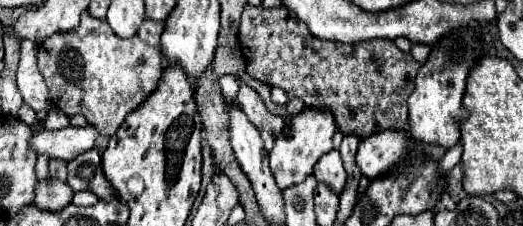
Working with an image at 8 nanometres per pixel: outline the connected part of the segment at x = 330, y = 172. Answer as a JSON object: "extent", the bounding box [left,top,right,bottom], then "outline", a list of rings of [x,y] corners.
{"extent":[314,149,346,193],"outline":[[[336,149],[322,155],[322,159],[316,163],[314,177],[318,181],[326,181],[336,193],[342,193],[342,189],[346,185],[346,169],[344,169],[342,157]]]}

